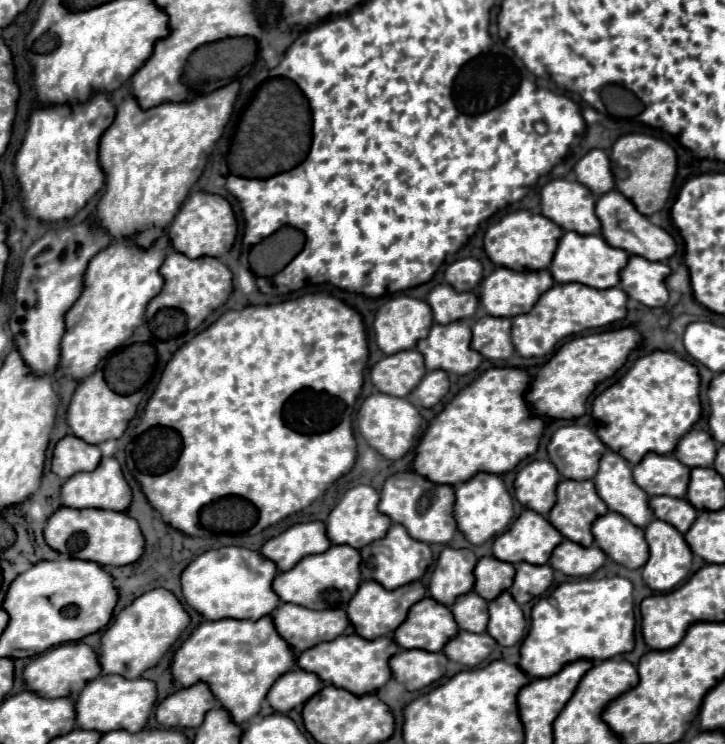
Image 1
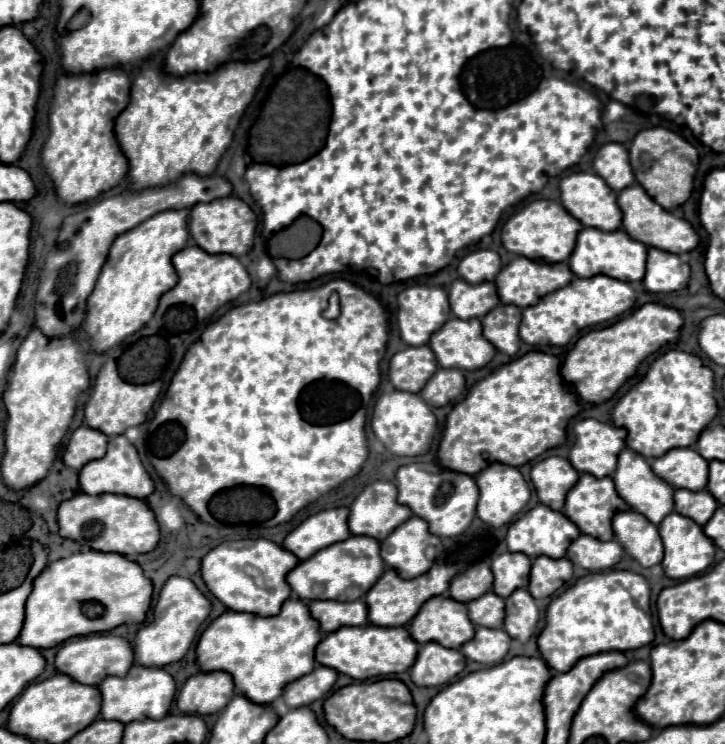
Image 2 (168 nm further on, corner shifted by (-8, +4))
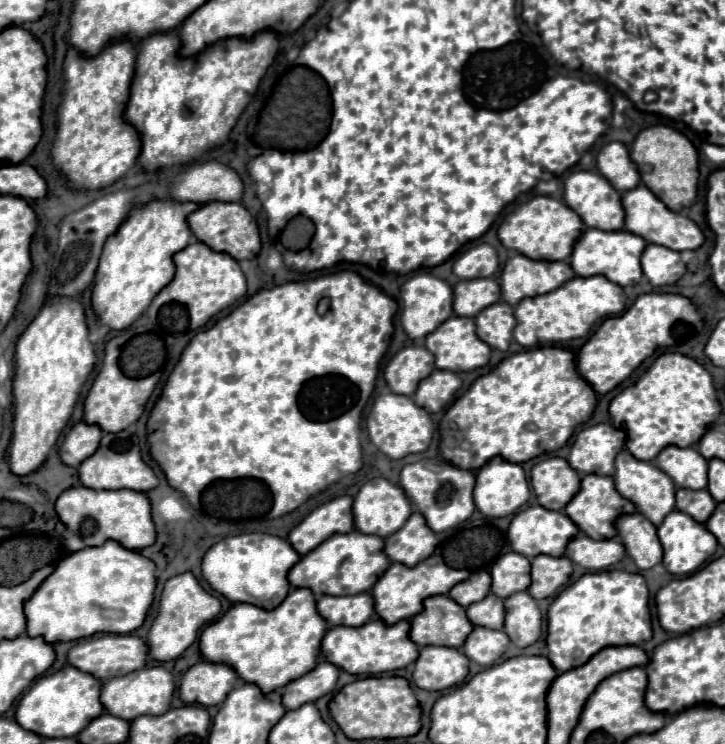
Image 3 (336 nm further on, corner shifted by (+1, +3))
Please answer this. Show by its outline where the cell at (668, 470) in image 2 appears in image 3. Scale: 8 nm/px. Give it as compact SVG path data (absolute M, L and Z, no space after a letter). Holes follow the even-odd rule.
M667 446L657 458L655 464L667 472L677 488L691 488L701 490L707 486L707 460L699 456L699 450Z

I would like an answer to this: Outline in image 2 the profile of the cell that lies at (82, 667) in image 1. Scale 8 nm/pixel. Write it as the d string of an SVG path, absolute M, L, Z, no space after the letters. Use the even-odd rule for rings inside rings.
M94 633L94 635L70 639L58 649L54 659L54 667L58 673L68 675L70 679L82 685L98 685L108 675L122 677L128 673L132 663L134 663L134 655L132 655L130 643L122 637L114 637L106 633Z

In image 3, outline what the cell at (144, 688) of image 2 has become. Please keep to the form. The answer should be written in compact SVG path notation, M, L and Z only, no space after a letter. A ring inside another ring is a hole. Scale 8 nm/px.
M147 666L147 668L135 670L127 676L107 680L103 684L101 702L109 714L119 716L123 720L133 720L133 718L143 716L143 714L157 716L157 714L167 712L171 706L171 700L173 700L173 692L175 692L173 674L169 670L165 670L163 666Z

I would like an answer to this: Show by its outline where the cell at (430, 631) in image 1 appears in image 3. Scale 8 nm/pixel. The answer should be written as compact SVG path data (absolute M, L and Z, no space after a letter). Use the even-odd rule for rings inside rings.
M431 596L425 602L425 610L411 618L411 640L417 646L451 646L461 648L467 640L467 636L473 630L473 624L467 620L467 612L463 606L459 606L449 596Z

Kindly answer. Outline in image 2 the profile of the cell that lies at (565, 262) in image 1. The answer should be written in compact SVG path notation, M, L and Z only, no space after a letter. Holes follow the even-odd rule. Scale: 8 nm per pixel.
M582 227L576 239L576 247L568 259L568 265L576 277L594 277L608 275L620 281L640 281L646 269L646 247L638 241L632 241L622 229L600 231L592 227Z

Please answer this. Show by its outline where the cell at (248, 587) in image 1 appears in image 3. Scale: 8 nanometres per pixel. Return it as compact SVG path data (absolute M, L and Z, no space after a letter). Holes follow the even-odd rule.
M251 532L223 538L221 542L213 544L205 558L203 558L203 578L211 584L213 590L229 598L231 602L249 602L265 610L277 608L291 590L287 584L287 572L301 560L301 556L291 548L289 540Z

